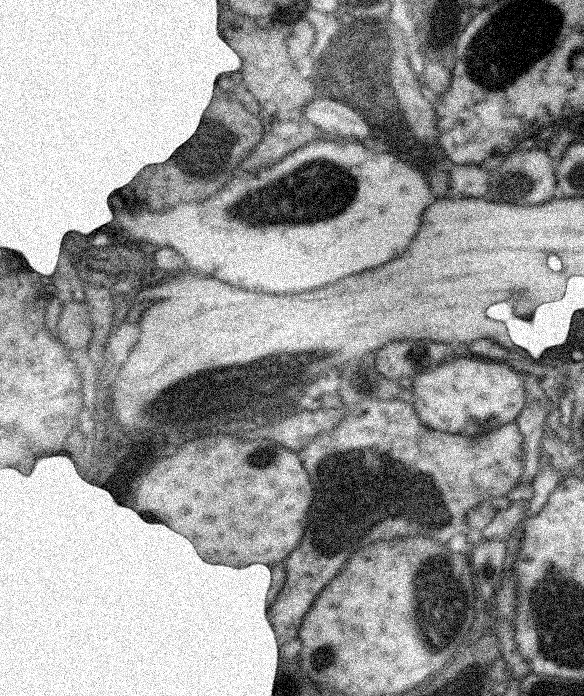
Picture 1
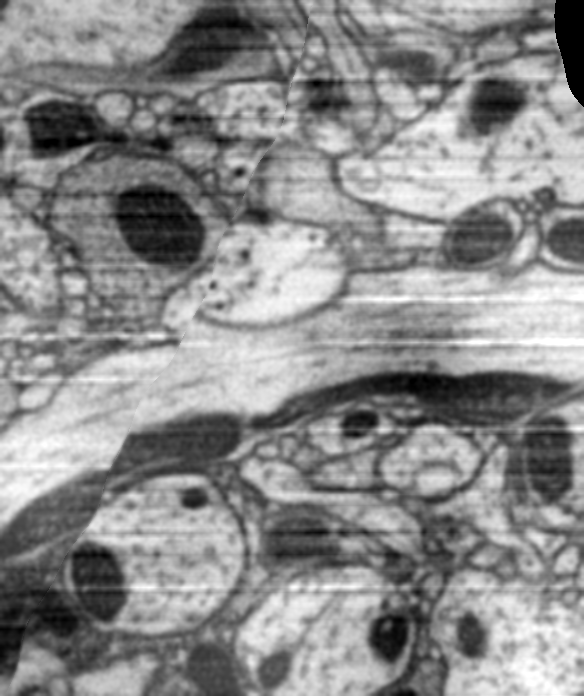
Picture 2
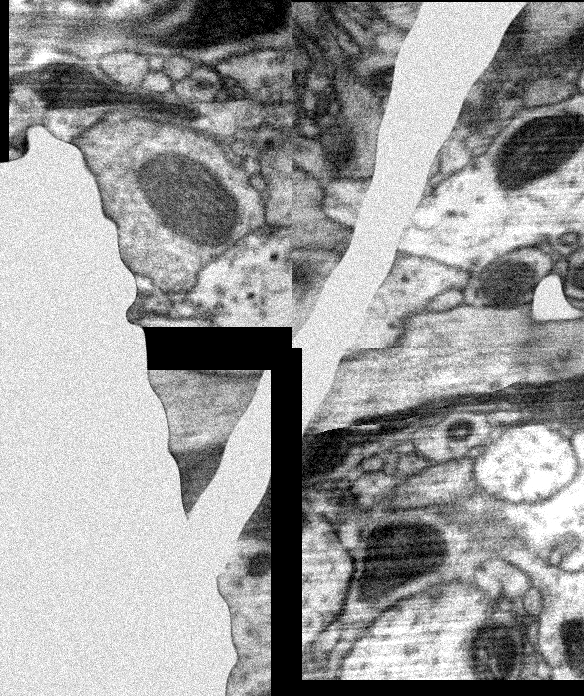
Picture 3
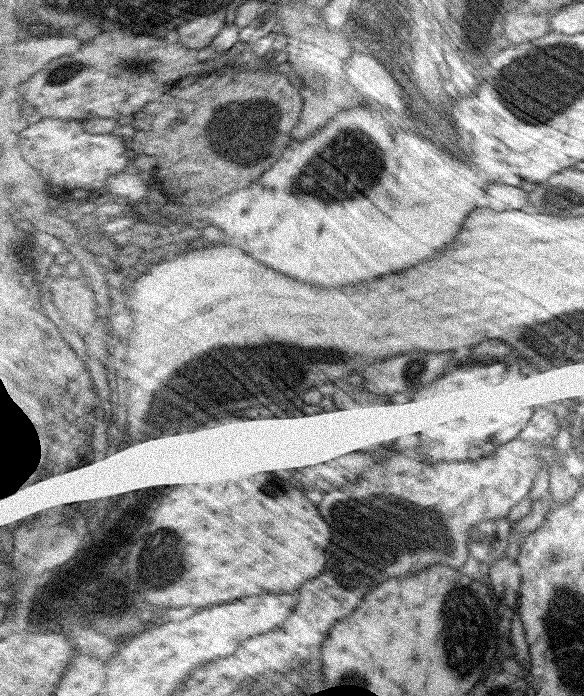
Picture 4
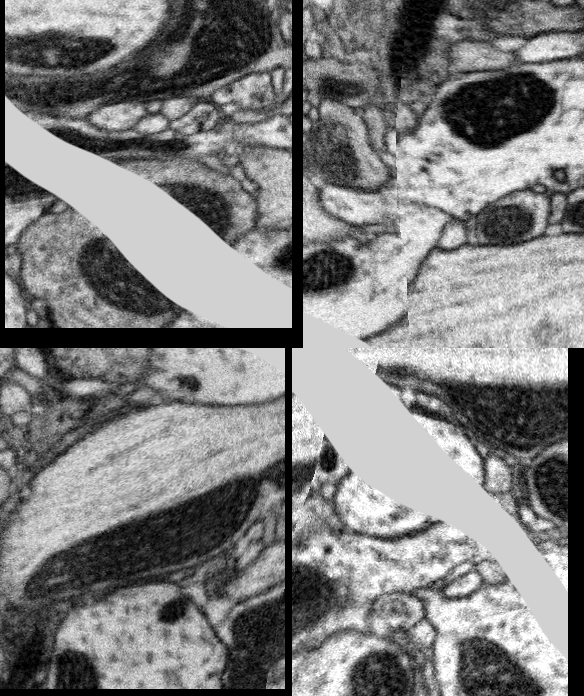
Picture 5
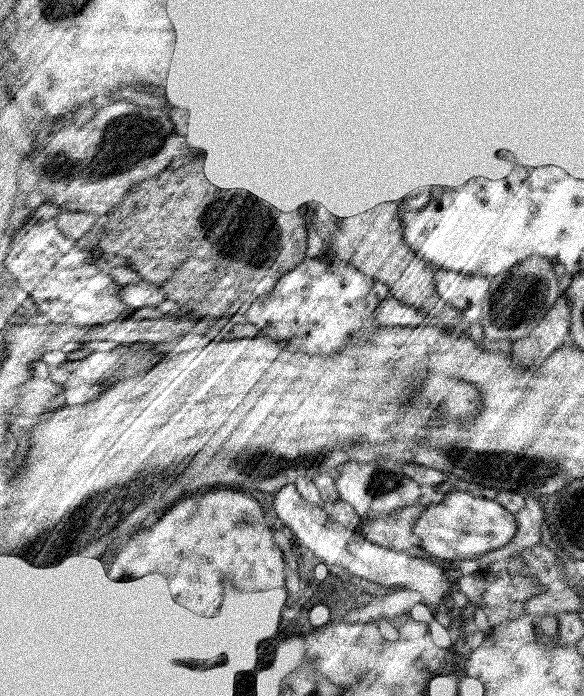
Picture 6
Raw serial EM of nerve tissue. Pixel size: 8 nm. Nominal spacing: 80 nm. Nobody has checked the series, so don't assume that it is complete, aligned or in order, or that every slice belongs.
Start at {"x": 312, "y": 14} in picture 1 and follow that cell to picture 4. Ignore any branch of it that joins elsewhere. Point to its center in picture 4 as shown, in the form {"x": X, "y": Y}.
{"x": 336, "y": 12}

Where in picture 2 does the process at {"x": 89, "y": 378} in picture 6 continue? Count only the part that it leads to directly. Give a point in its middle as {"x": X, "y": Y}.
{"x": 25, "y": 371}

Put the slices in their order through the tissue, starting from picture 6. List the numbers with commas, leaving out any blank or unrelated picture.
6, 2, 3, 5, 4, 1

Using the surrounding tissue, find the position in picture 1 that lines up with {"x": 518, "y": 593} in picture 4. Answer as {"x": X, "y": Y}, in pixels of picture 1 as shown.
{"x": 502, "y": 562}

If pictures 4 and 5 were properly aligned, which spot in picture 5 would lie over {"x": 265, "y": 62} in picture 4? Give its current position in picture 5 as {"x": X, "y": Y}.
{"x": 205, "y": 156}

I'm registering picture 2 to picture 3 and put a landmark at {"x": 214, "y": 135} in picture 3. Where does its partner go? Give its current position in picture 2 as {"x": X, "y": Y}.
{"x": 188, "y": 166}

